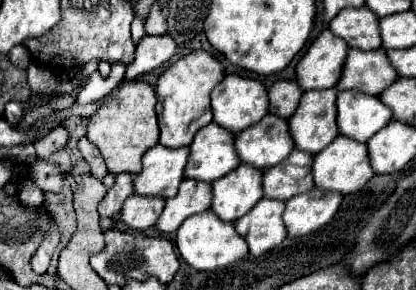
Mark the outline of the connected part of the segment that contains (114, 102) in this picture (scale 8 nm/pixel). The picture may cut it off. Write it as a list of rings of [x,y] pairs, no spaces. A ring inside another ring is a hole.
[[[122,80],[118,88],[114,88],[108,96],[104,96],[102,106],[90,116],[86,128],[88,128],[88,140],[102,152],[104,162],[108,166],[108,172],[128,172],[138,174],[142,170],[142,154],[158,144],[158,122],[156,122],[156,98],[154,88],[146,82],[126,82]]]

